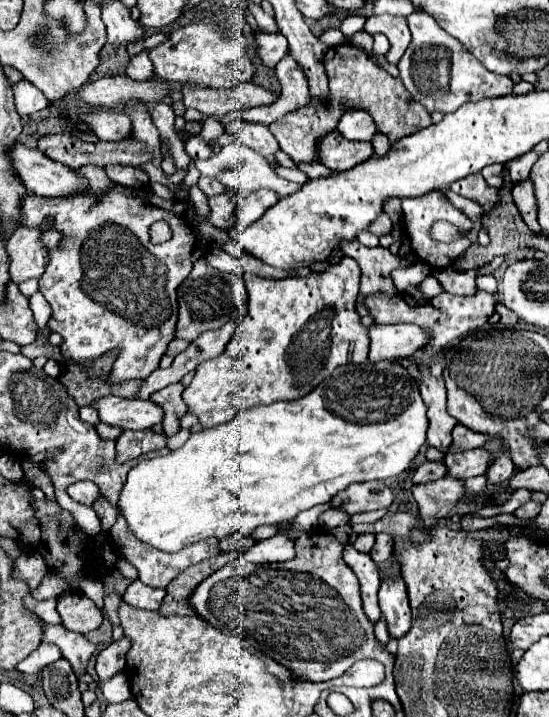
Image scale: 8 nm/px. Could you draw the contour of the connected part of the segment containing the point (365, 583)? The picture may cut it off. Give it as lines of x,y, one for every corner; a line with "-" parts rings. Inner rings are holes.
352,544
344,546
344,562
352,568
352,572
360,580
360,594
366,616
376,622
380,618
378,608
378,588
380,588
380,572
378,566
372,562
372,558
364,552
358,552

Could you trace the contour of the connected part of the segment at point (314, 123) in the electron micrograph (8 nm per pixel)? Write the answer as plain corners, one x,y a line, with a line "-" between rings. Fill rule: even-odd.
340,44
336,48
328,48
324,54
324,68
330,82
330,94
324,100
310,98
308,104
302,108
284,114
280,120
272,122
268,128
276,136
280,148
294,160
294,162
312,162
316,158
316,142
326,132
336,130
340,122
340,114
348,112
348,108
364,108
374,118
378,130
396,142
402,136
418,132
424,126
430,126
428,110
416,102
410,92
404,88
402,80
390,76
376,60
354,44

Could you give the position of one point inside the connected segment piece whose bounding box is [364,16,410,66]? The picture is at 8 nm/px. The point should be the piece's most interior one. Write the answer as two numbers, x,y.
395,29

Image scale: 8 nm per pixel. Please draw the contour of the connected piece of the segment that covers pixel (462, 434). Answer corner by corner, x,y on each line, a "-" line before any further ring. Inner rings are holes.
456,424
452,430
452,444
448,452
462,452
462,450
472,450
472,448
482,448
490,438
486,434
474,432
462,424

